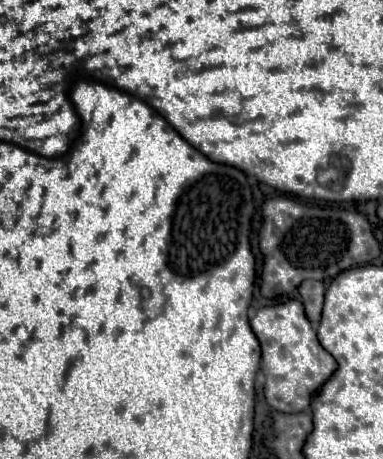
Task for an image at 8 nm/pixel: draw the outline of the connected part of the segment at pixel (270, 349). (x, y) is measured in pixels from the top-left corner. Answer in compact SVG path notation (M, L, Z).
M288 299L278 305L262 307L250 319L250 327L262 347L262 373L266 377L266 403L280 413L300 413L310 405L310 397L336 371L334 357L322 349L316 331L304 315L298 299Z

